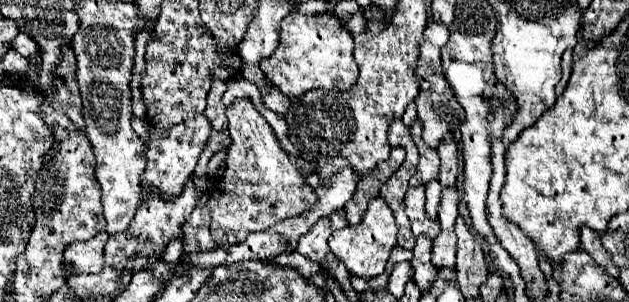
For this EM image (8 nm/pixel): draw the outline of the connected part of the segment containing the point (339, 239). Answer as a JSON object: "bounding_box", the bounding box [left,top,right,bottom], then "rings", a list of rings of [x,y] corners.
{"bounding_box":[329,197,397,279],"rings":[[[375,197],[369,203],[367,215],[363,217],[361,225],[343,227],[339,231],[333,231],[329,237],[329,247],[335,253],[335,257],[339,257],[345,263],[345,267],[351,275],[361,277],[361,279],[371,279],[371,277],[377,277],[379,273],[385,271],[389,253],[395,243],[397,243],[395,217],[393,217],[389,205],[381,197]]]}

